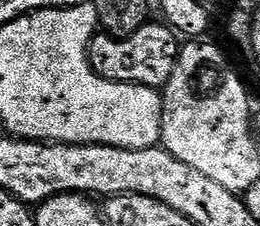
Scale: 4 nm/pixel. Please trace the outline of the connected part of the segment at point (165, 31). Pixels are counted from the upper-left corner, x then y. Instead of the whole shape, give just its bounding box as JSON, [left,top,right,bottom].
[89,20,178,88]

